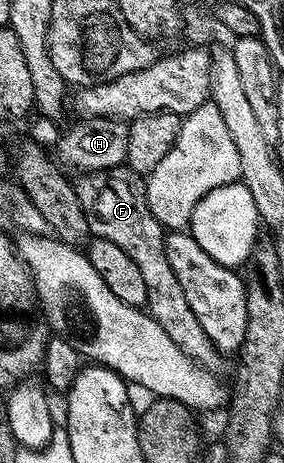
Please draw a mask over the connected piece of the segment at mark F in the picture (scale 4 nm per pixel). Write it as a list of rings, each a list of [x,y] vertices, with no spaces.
[[[123,166],[116,167],[113,171],[81,174],[75,180],[74,186],[78,193],[78,201],[86,213],[89,232],[97,239],[114,241],[114,245],[118,245],[118,249],[122,249],[122,253],[126,253],[126,257],[130,257],[134,261],[134,265],[138,265],[146,284],[148,314],[154,321],[158,321],[158,325],[162,325],[162,329],[166,329],[170,341],[174,341],[174,345],[178,345],[178,349],[182,349],[194,362],[202,365],[208,371],[223,376],[227,358],[223,352],[217,350],[213,342],[206,336],[202,325],[199,325],[198,317],[194,317],[194,309],[190,309],[190,301],[186,301],[186,293],[182,290],[182,284],[178,282],[178,277],[174,277],[174,269],[170,269],[170,261],[166,261],[166,249],[164,248],[166,228],[157,221],[154,213],[150,213],[150,205],[144,192],[145,180],[136,172],[128,170],[127,166]]]

